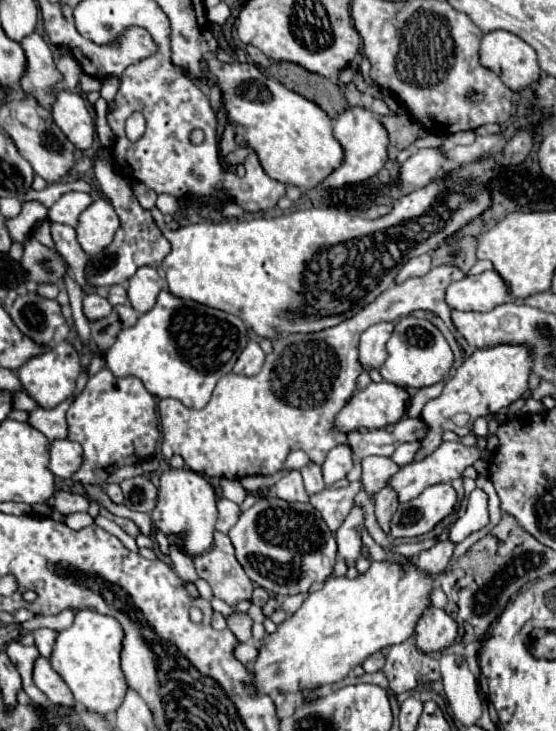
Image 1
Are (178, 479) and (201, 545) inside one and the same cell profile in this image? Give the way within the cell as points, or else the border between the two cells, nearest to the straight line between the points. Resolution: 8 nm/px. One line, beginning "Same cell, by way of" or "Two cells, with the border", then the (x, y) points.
Same cell, by way of (190, 512)

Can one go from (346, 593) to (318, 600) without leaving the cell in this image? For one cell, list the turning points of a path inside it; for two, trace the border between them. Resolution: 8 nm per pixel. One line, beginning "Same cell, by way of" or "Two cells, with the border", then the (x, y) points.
Same cell, by way of (322, 604)

